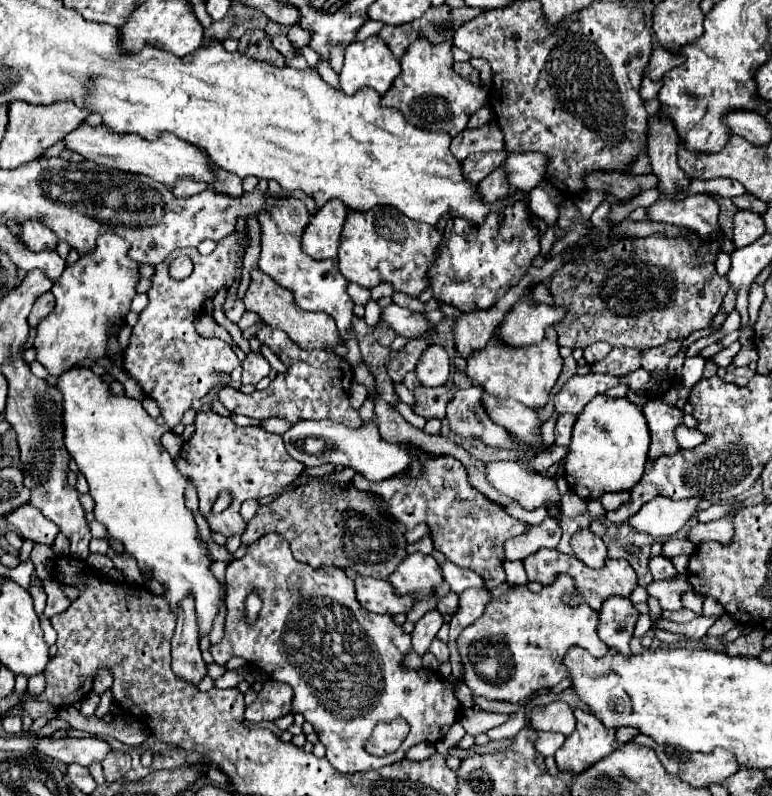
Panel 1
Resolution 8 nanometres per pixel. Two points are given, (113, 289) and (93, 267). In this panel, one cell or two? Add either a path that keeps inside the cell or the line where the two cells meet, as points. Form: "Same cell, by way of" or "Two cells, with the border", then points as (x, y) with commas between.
Same cell, by way of (116, 285)

